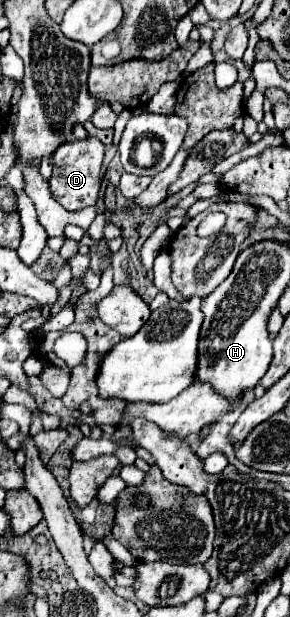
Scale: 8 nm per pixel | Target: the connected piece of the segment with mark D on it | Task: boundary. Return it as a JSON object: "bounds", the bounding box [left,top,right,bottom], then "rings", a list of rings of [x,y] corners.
{"bounds":[48,137,104,211],"rings":[[[88,137],[84,141],[68,141],[54,153],[52,157],[52,175],[48,179],[52,197],[66,209],[66,211],[80,211],[96,203],[100,189],[102,189],[102,159],[104,159],[104,145],[96,137]]]}

